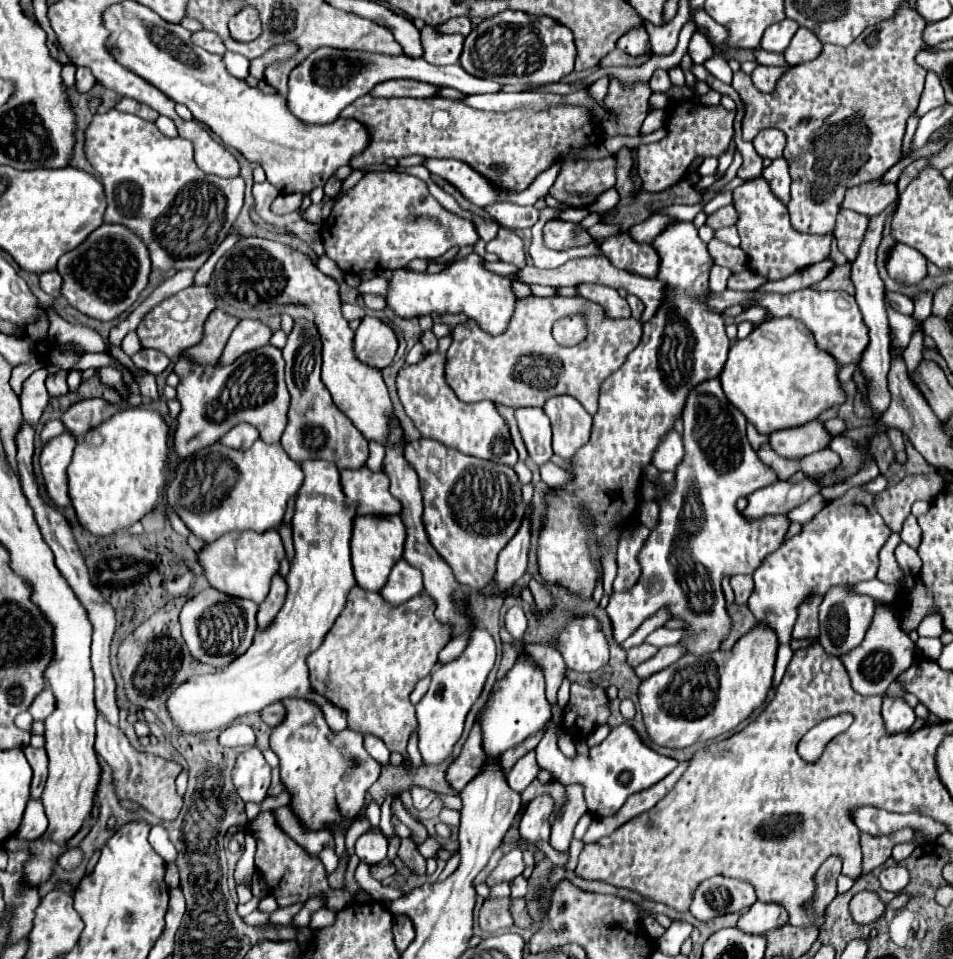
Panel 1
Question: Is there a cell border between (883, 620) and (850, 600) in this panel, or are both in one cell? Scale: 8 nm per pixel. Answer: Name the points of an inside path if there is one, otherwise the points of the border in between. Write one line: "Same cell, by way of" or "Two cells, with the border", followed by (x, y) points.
Two cells, with the border (840, 658), (862, 644), (867, 630), (872, 624), (878, 603)

